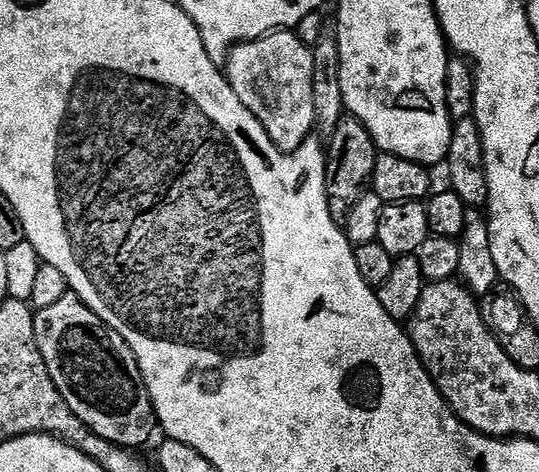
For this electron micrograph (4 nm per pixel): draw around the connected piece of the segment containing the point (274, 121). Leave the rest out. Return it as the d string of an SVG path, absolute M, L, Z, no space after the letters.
M280 30L268 32L259 40L249 40L246 44L237 44L227 53L225 75L233 86L233 94L245 102L249 110L265 126L265 134L281 151L292 153L301 147L312 135L315 128L315 111L313 110L313 54L311 48L301 42L294 31Z

